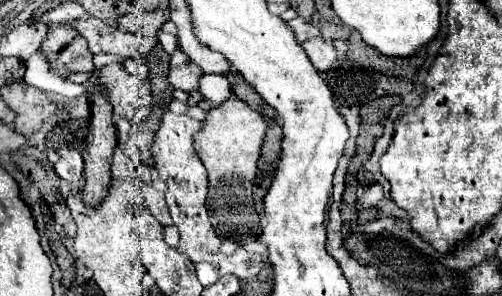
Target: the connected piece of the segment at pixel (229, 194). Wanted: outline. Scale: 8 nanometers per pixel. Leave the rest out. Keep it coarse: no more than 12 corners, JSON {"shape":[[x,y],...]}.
{"shape":[[238,97],[208,111],[194,137],[222,239],[260,233],[242,205],[266,121]]}

